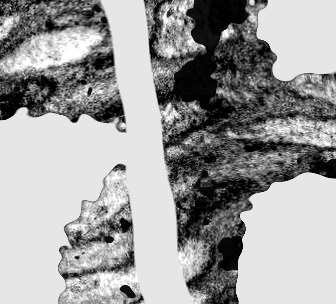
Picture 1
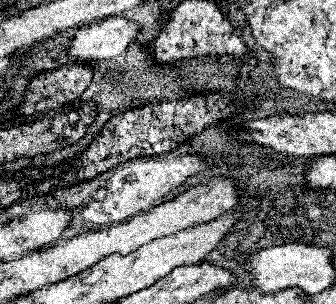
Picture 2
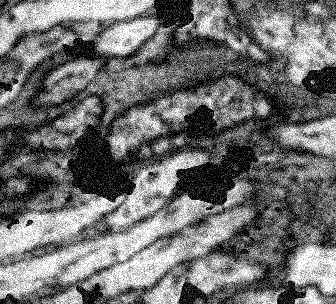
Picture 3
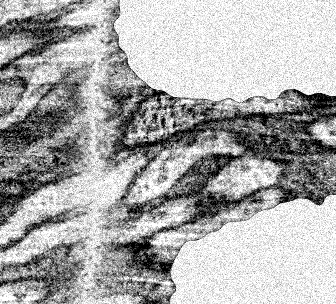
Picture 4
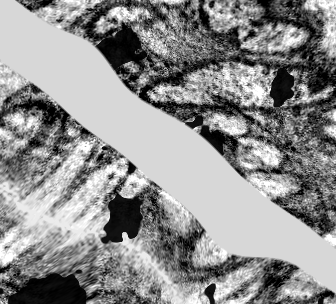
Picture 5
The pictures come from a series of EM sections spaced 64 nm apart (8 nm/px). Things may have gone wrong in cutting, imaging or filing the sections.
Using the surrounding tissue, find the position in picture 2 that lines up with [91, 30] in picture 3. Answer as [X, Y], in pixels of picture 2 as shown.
[86, 31]

